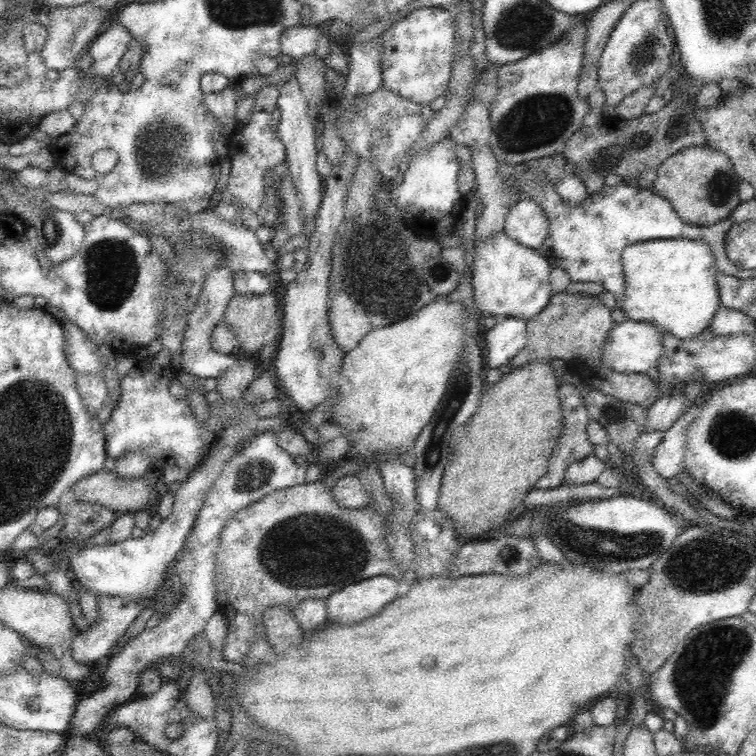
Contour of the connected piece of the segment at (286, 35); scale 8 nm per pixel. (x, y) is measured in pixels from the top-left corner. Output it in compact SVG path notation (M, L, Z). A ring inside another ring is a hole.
M294 26L284 30L278 38L281 54L288 54L298 60L316 50L316 44L323 32L314 26Z

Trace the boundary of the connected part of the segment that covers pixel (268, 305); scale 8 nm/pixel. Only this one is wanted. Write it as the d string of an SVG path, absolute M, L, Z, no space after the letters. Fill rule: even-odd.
M272 292L259 295L234 295L225 310L226 324L233 330L238 346L248 352L261 351L270 342L277 342L282 331L280 306Z

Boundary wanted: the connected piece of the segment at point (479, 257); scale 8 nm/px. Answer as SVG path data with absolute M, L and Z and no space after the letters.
M502 231L478 243L473 257L467 273L473 286L474 305L484 317L492 315L498 319L514 317L529 321L550 302L553 294L548 276L552 267L539 250L518 244Z

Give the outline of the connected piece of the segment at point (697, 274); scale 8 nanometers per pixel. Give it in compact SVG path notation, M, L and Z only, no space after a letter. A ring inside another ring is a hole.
M686 238L634 242L623 249L624 294L618 307L634 322L650 323L686 340L709 327L719 309L717 266L710 245Z

